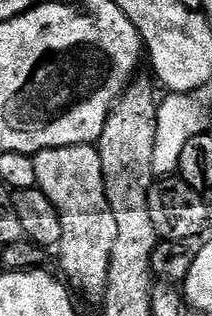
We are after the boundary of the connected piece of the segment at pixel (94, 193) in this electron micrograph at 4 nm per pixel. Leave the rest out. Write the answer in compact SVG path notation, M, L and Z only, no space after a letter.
M71 145L43 149L35 154L33 165L36 185L44 192L46 199L50 199L60 216L62 235L58 246L59 272L73 290L81 289L88 297L103 298L116 224L112 208L106 199L99 148L92 145Z

